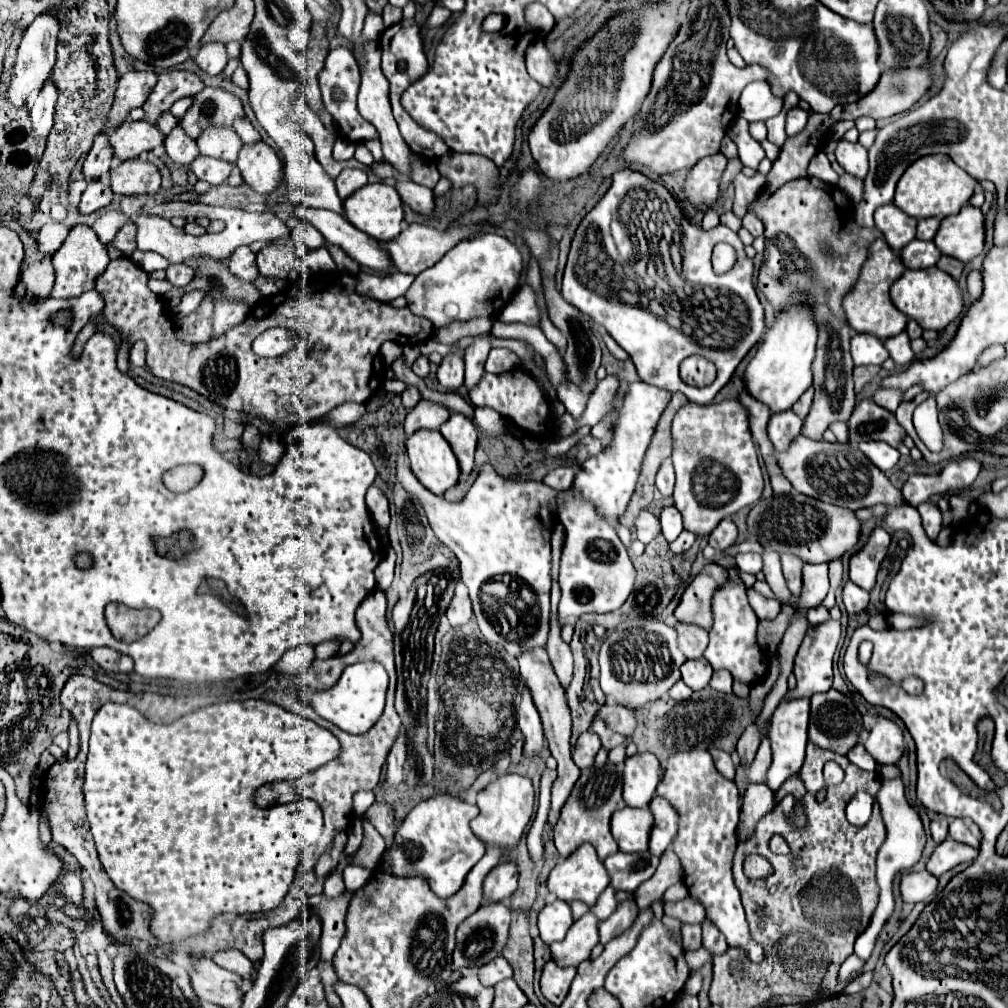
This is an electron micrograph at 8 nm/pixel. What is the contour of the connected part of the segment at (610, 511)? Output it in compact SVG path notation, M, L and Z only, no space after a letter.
M646 382L630 384L624 396L624 404L618 410L618 418L614 424L614 438L610 442L610 448L602 450L602 454L586 460L580 466L578 478L574 480L574 488L584 498L588 498L600 510L600 514L606 516L608 520L616 520L626 510L630 496L634 492L634 486L636 486L642 458L646 454L646 448L650 444L658 418L664 412L666 404L670 402L670 396L672 394L668 390L650 386Z

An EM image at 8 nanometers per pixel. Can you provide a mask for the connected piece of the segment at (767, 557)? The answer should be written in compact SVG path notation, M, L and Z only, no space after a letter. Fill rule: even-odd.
M764 550L762 560L764 560L762 572L764 572L764 576L766 576L768 586L772 588L772 592L776 594L776 598L778 598L778 600L782 600L782 602L786 604L786 600L788 600L792 594L786 590L786 582L784 582L782 568L780 568L780 556L778 556L778 554L774 554L774 552Z

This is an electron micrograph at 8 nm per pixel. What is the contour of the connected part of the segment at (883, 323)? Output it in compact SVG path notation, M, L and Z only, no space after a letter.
M878 238L868 246L868 262L864 262L864 268L860 270L860 278L856 280L856 286L852 286L852 290L844 296L844 312L852 330L876 334L878 338L886 340L890 336L900 334L906 328L906 316L894 308L888 294L890 286L902 276L904 270L906 268L900 262L898 254L890 250L884 238Z

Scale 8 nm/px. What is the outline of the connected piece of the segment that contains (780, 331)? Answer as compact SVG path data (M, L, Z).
M792 302L774 322L772 328L766 330L766 336L762 344L758 346L758 352L754 360L750 360L742 382L744 390L766 404L770 412L784 412L790 410L792 404L806 392L806 388L812 384L812 360L816 354L816 322L808 306L802 302Z

